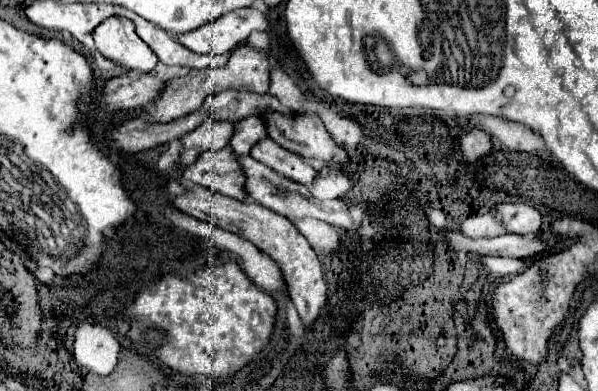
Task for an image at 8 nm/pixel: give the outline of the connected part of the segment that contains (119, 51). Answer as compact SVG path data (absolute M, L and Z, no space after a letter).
M111 16L103 20L93 30L93 40L103 56L119 62L121 66L151 72L157 64L157 54L153 54L153 50L141 42L133 22L127 18Z

